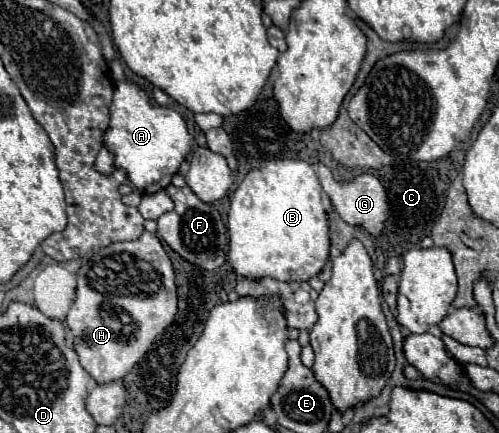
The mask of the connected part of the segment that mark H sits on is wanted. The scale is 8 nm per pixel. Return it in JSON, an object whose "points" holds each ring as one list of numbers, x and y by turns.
{"points":[[144,232,134,242,118,242,94,252,78,270,78,288,76,300,64,320,68,330,72,332,72,348,76,350,82,368,98,382,108,384,122,380,134,364,148,352,148,334,152,340,160,336,176,316,178,298,176,298,176,282,172,262,160,244,156,234]]}

